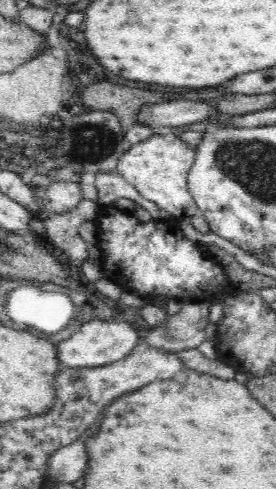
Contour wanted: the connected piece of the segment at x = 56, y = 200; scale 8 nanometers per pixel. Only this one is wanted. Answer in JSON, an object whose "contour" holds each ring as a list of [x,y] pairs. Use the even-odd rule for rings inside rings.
{"contour":[[[57,181],[48,185],[42,200],[49,214],[63,215],[71,213],[79,206],[83,200],[82,190],[73,181]]]}

